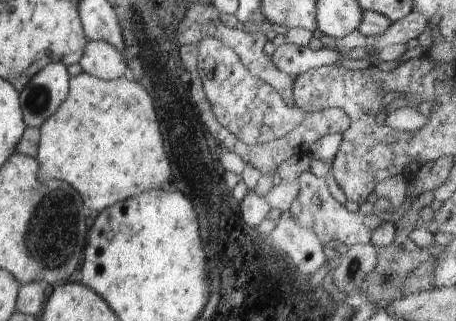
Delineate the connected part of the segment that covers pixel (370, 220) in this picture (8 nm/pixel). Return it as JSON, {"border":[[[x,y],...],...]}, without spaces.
{"border":[[[302,172],[298,177],[298,195],[296,201],[290,205],[288,213],[294,217],[294,221],[304,227],[312,229],[318,239],[324,243],[338,240],[348,247],[354,244],[370,244],[370,235],[384,223],[384,218],[376,217],[374,214],[362,215],[358,212],[349,212],[345,205],[341,205],[328,190],[326,179],[316,177],[312,173]]]}

